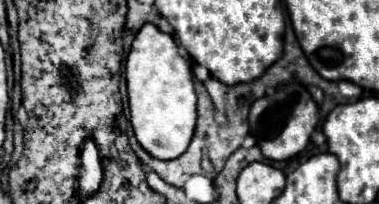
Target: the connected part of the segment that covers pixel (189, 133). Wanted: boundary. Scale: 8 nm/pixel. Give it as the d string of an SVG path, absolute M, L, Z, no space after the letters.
M145 23L133 39L125 63L129 115L137 141L157 159L177 159L191 143L197 121L197 95L191 65L179 55L173 35Z

